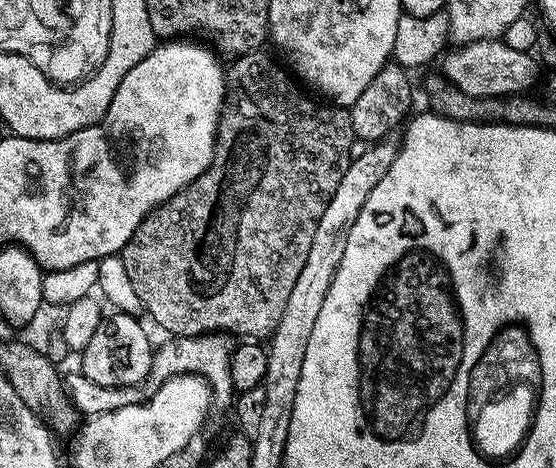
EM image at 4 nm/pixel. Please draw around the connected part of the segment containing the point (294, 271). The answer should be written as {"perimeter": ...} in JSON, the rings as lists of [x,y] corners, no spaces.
{"perimeter":[[[262,50],[243,52],[235,59],[238,61],[234,65],[229,65],[226,73],[226,103],[222,117],[218,119],[213,158],[208,170],[184,190],[166,200],[165,204],[153,208],[144,222],[140,222],[133,240],[123,246],[120,253],[124,270],[128,270],[128,278],[132,278],[132,290],[136,290],[145,315],[150,315],[164,331],[170,332],[166,334],[171,337],[233,334],[235,337],[242,336],[238,338],[253,338],[258,342],[269,338],[280,322],[280,314],[284,314],[284,306],[288,306],[288,294],[292,294],[292,286],[296,286],[296,278],[304,267],[304,261],[308,259],[308,249],[316,235],[316,226],[320,218],[324,218],[324,210],[328,210],[328,202],[332,202],[332,194],[336,194],[336,186],[340,186],[340,178],[344,178],[344,170],[348,170],[350,165],[349,151],[356,139],[356,124],[351,113],[342,106],[326,106],[326,109],[322,109],[313,95],[305,96],[301,92],[303,89],[287,69],[286,73],[272,57],[264,53]]]}

